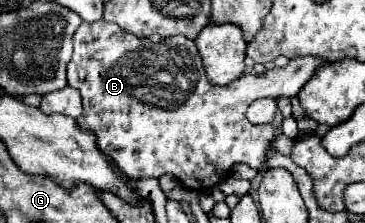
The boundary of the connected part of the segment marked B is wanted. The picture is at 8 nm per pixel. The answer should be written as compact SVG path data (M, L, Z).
M95 21L95 23L81 23L79 29L75 31L73 35L73 57L67 65L67 83L71 87L75 87L79 93L81 93L81 99L83 99L83 113L81 117L77 119L79 121L79 127L81 129L91 129L95 131L95 135L99 137L99 149L103 149L103 153L107 153L117 165L119 169L129 177L129 179L147 179L147 177L161 177L165 173L173 175L179 183L183 183L185 187L193 189L193 191L207 191L211 189L213 185L217 185L219 181L225 179L225 175L229 173L229 169L235 165L235 163L247 163L249 167L253 169L259 169L263 159L265 159L265 149L267 149L267 143L273 139L273 127L271 125L253 125L247 121L245 117L245 111L247 107L259 99L259 97L279 97L279 95L287 95L287 97L293 97L299 93L299 89L313 77L313 73L325 65L331 65L333 61L329 59L323 59L323 57L293 57L289 59L289 65L285 67L271 67L267 69L263 75L257 75L257 73L245 73L243 77L239 77L239 81L233 81L231 85L227 87L217 87L217 85L211 85L205 77L205 69L203 69L203 63L201 63L201 57L199 57L199 51L197 51L197 45L183 37L183 35L177 35L177 37L159 37L159 35L149 35L149 37L135 37L127 31L121 31L115 23L109 23L109 21Z

